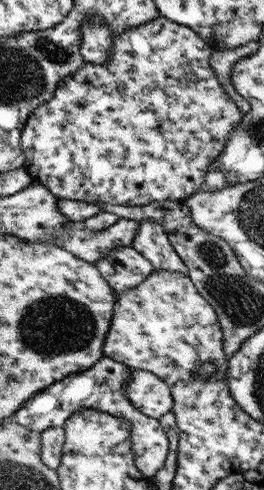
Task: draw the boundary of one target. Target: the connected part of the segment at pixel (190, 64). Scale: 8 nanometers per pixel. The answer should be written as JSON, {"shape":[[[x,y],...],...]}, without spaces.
{"shape":[[[163,16],[114,34],[114,48],[109,59],[102,64],[85,62],[83,67],[70,75],[68,80],[64,80],[64,84],[60,84],[60,88],[56,88],[56,96],[41,105],[32,114],[32,120],[28,120],[22,132],[23,153],[26,154],[27,160],[24,166],[25,171],[30,174],[34,182],[51,189],[51,192],[60,199],[90,203],[98,201],[124,206],[142,206],[161,200],[185,200],[198,191],[201,184],[205,182],[205,176],[212,164],[224,152],[229,135],[233,130],[238,129],[240,121],[243,120],[243,113],[217,80],[216,73],[210,64],[212,53],[211,45],[198,32],[188,28],[188,25],[178,24]]]}

